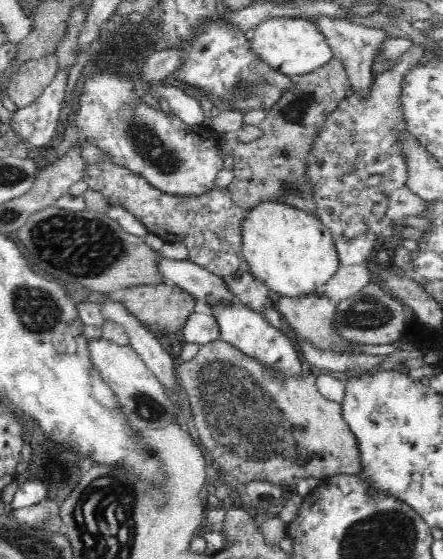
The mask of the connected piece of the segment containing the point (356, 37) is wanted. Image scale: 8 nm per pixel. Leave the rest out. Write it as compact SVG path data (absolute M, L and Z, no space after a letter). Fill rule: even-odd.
M321 18L320 20L308 20L317 23L324 36L327 37L328 44L331 45L334 56L340 60L342 67L348 73L350 82L350 93L356 94L360 100L368 100L372 96L372 89L375 78L371 72L373 59L378 52L378 48L389 37L389 33L384 29L374 27L362 27L345 20L330 20Z

